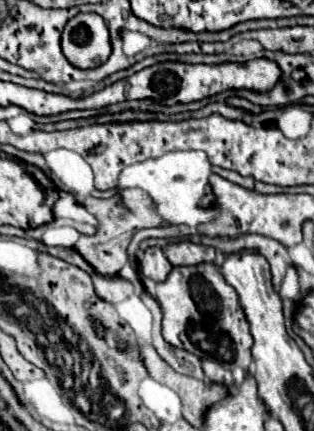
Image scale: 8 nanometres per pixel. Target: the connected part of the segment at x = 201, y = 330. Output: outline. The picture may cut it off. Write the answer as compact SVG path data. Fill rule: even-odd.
M195 265L195 267L173 267L167 281L157 283L155 299L163 311L163 339L173 347L191 351L199 355L199 359L211 359L223 363L227 369L243 367L247 371L251 363L251 333L247 327L247 319L243 319L243 307L239 307L239 297L231 291L231 285L223 279L217 265Z

